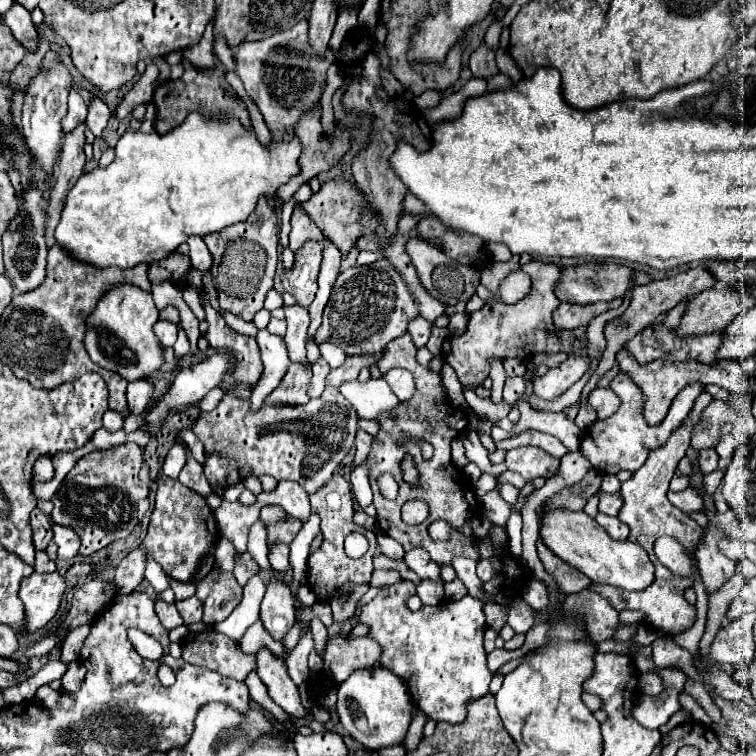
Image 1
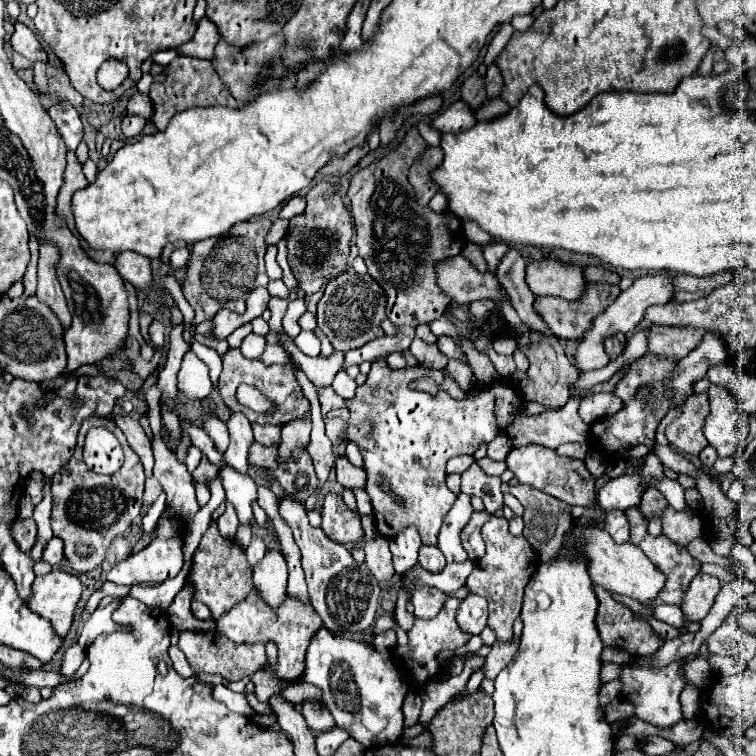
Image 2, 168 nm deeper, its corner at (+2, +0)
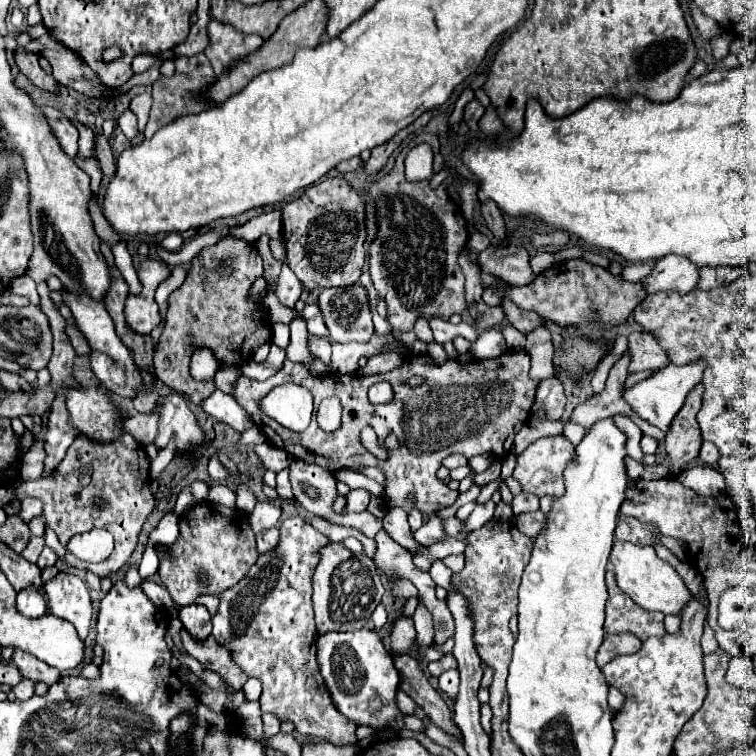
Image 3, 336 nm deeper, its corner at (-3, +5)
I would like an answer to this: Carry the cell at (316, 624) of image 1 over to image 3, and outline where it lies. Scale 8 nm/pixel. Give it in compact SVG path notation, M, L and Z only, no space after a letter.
M358 629L358 631L346 631L346 633L330 633L330 635L320 635L316 641L318 647L318 665L322 671L322 677L326 681L326 687L332 695L334 705L342 715L348 719L354 719L358 725L370 725L378 731L386 727L398 727L398 729L412 729L416 733L424 733L426 727L416 715L402 715L396 707L396 691L398 691L398 671L392 661L392 653L384 647L382 639L378 637L376 631L372 629Z

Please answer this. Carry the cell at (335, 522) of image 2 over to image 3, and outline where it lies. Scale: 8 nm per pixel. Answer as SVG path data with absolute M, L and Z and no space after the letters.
M352 489L348 495L346 495L346 509L352 511L352 513L360 513L368 507L368 501L370 501L370 493L364 491L364 489Z

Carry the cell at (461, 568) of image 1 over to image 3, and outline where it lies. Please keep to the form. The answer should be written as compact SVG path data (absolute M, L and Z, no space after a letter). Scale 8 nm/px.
M438 517L426 519L426 523L424 523L420 529L416 529L416 531L412 533L414 541L416 541L418 545L428 547L428 545L432 545L432 543L444 539L446 533L442 531L442 525L440 525L440 523L442 523L442 519L438 519Z

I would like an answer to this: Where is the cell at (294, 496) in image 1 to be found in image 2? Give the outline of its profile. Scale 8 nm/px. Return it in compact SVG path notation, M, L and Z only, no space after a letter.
M285 496L279 502L279 514L293 530L295 542L301 548L301 562L309 586L309 596L315 612L321 616L323 626L329 632L363 632L373 626L377 604L379 604L379 584L365 564L357 564L347 550L347 546L337 544L325 536L321 528L313 528L307 520L303 504L291 496Z

